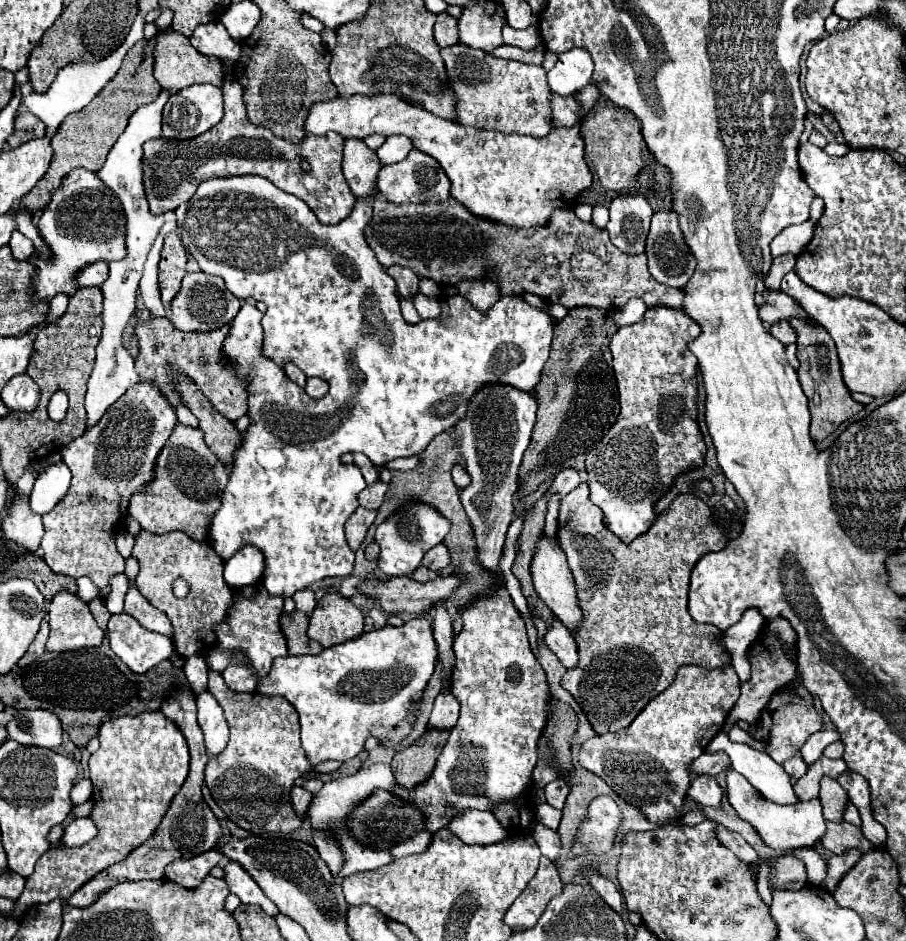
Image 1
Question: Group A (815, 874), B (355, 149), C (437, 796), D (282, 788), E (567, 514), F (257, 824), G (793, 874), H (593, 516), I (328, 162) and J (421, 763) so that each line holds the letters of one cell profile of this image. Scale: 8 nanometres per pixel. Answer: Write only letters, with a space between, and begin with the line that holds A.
A
B
C
D F
E H
G
I
J

